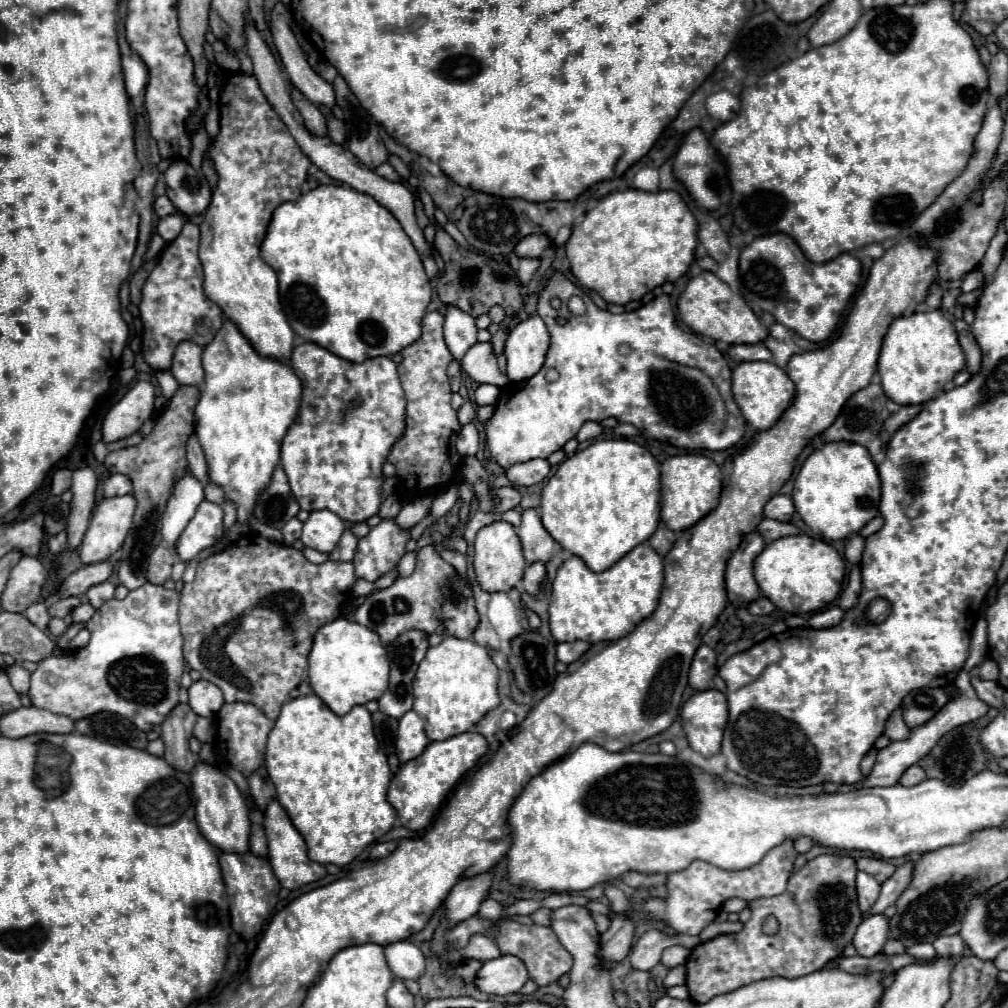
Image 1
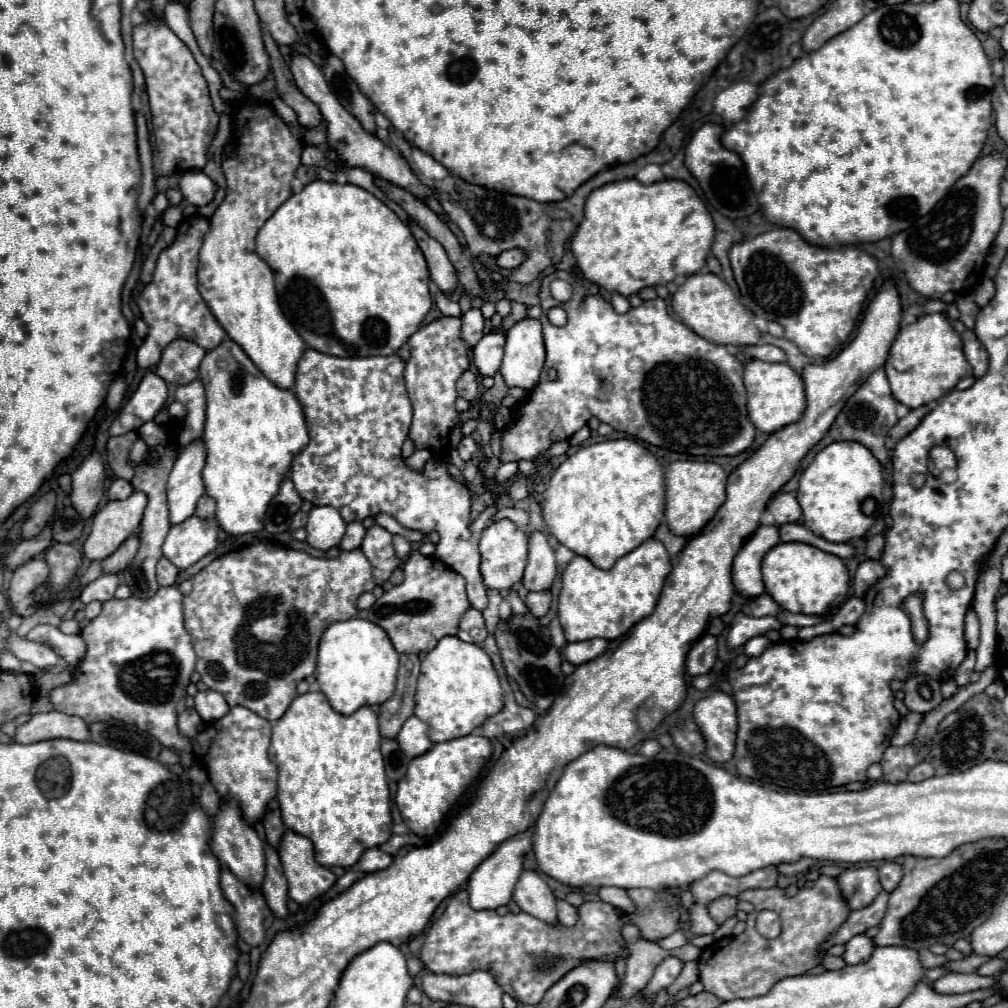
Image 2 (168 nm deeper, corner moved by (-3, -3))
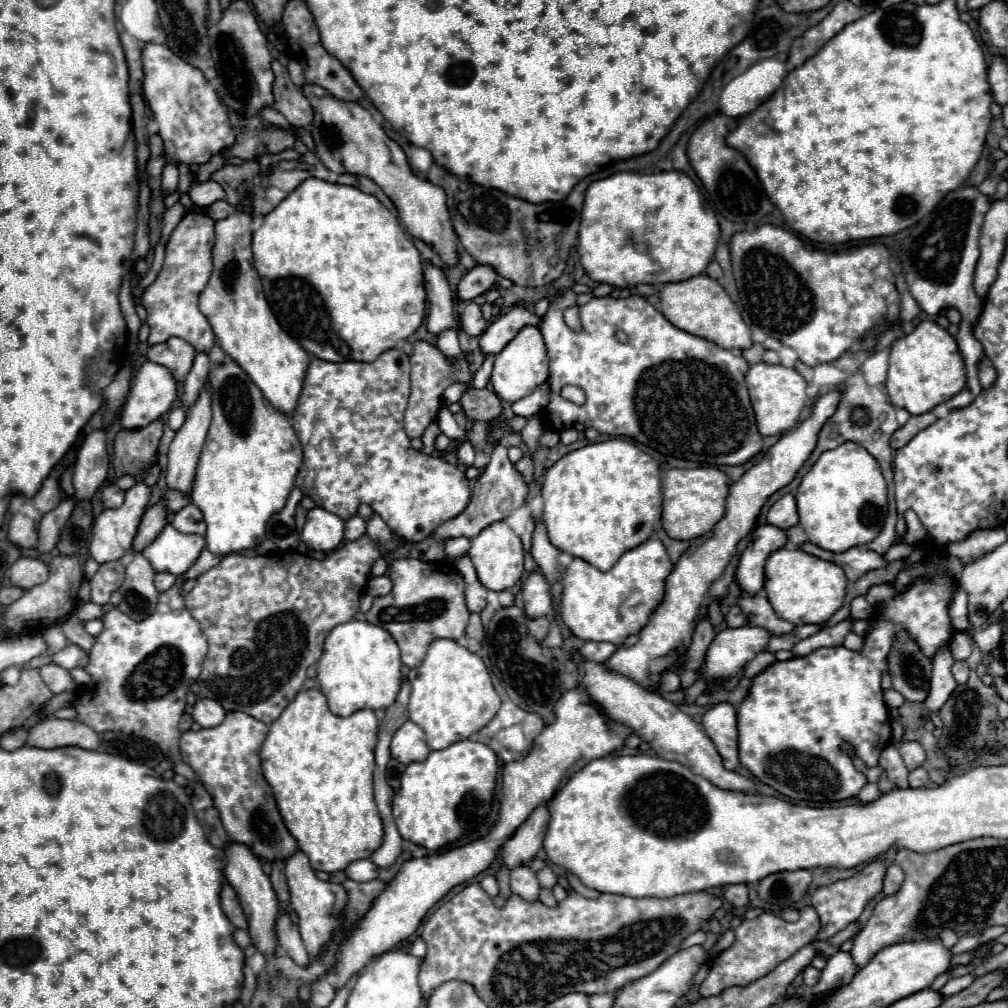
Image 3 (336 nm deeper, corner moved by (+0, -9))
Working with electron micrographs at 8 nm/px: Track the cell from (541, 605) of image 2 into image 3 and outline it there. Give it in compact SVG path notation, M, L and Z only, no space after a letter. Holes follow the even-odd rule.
M537 617L537 619L529 619L527 621L527 627L529 627L529 633L541 641L545 635L547 635L547 629L549 629L549 619L547 617Z

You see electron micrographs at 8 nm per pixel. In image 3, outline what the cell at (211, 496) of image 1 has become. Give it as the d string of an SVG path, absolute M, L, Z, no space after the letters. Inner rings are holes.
M185 505L181 511L175 513L173 519L173 527L177 527L177 531L181 533L205 533L205 521L203 521L203 513L193 505Z

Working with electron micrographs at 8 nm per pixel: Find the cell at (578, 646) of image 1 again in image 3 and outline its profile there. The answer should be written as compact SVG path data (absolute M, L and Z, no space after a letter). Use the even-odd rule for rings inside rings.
M587 641L583 643L581 649L577 649L577 653L585 659L585 661L595 661L595 663L603 663L607 661L613 653L615 653L615 645L613 643L593 643L593 641Z

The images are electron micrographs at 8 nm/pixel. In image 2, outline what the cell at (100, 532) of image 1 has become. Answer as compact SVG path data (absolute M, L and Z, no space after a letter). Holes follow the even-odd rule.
M134 491L124 501L106 503L92 519L92 531L84 543L88 561L102 561L112 555L132 533L138 531L146 509L146 497Z

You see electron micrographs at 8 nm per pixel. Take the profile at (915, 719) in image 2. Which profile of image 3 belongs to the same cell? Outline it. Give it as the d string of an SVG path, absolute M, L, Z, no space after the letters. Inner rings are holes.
M943 647L941 651L937 651L937 655L933 657L931 691L929 691L929 699L925 699L927 711L941 709L943 703L949 699L951 691L957 687L957 683L951 675L951 665L953 665L953 657L951 657L949 647Z

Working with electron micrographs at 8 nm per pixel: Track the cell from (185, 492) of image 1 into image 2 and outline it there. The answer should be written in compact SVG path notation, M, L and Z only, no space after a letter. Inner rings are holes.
M204 439L180 447L178 459L174 461L166 485L172 525L178 525L194 515L196 503L204 495L204 483L202 483L204 463L206 463Z

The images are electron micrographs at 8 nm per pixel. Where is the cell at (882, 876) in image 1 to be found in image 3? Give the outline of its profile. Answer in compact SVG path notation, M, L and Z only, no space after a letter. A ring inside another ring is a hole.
M889 865L883 881L883 893L893 895L901 887L901 883L903 883L903 871L897 865Z

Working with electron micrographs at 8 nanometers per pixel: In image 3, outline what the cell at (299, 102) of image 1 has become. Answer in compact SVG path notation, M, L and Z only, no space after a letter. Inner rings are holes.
M273 61L273 73L275 73L273 109L285 115L285 119L293 127L309 127L313 123L313 109L309 101L305 99L301 89L293 85L287 69L279 61Z

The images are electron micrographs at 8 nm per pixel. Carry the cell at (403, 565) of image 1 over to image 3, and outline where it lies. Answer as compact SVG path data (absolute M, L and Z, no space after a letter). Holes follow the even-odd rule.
M381 575L381 577L371 577L367 587L365 587L365 593L371 595L371 597L381 597L381 595L387 595L391 593L393 589L393 583L387 575Z

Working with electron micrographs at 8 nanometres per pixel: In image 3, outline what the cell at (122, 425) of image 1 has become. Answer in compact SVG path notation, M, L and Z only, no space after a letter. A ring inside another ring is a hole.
M143 363L137 371L129 397L121 413L123 429L141 429L159 419L171 409L171 403L177 397L177 383L165 367L157 363Z

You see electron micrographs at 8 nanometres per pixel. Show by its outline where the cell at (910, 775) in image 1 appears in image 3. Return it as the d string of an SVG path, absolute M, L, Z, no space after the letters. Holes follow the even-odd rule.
M917 767L909 773L909 785L911 787L925 787L929 783L929 773L923 767Z

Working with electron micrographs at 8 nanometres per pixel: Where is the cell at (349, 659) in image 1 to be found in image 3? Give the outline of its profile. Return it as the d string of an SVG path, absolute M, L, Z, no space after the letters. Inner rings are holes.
M347 621L337 625L325 639L317 665L317 681L327 697L331 713L349 717L359 709L387 709L395 703L401 687L401 659L393 637L367 621Z

